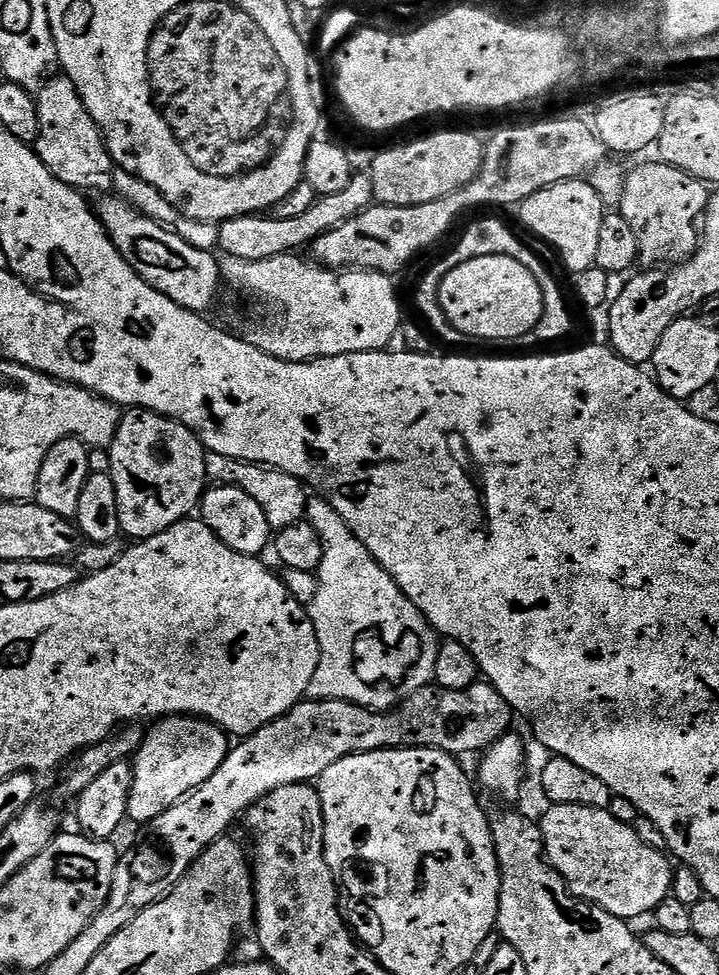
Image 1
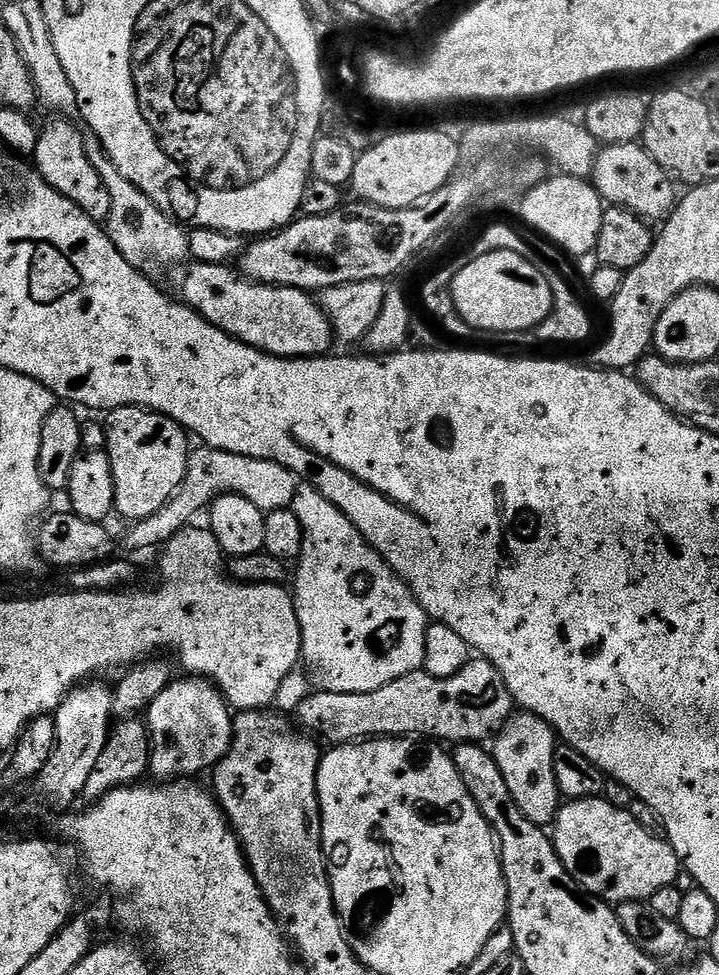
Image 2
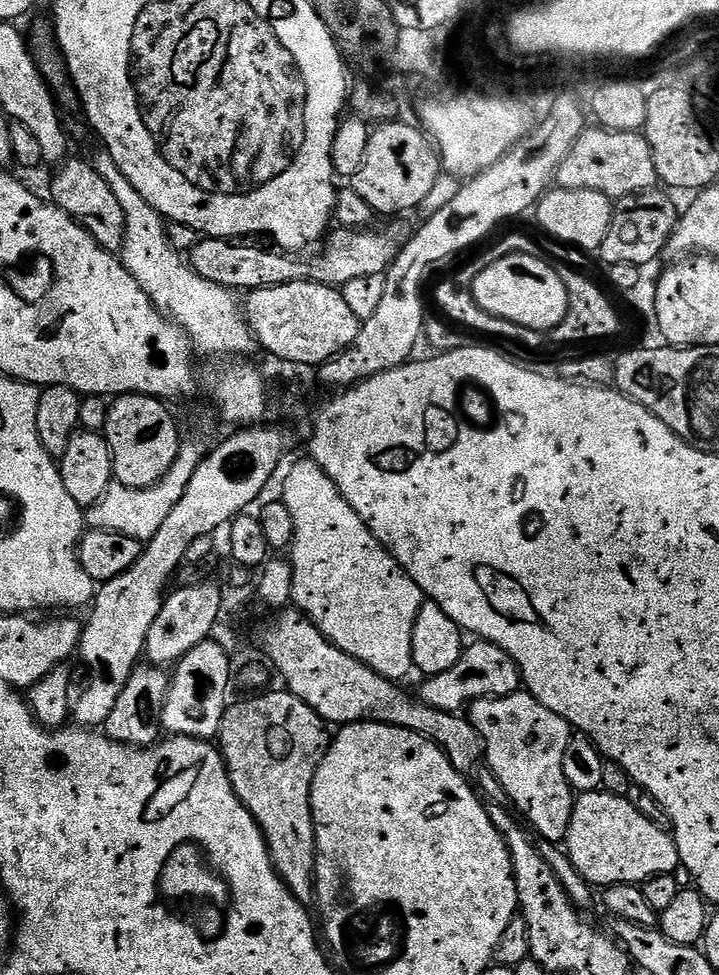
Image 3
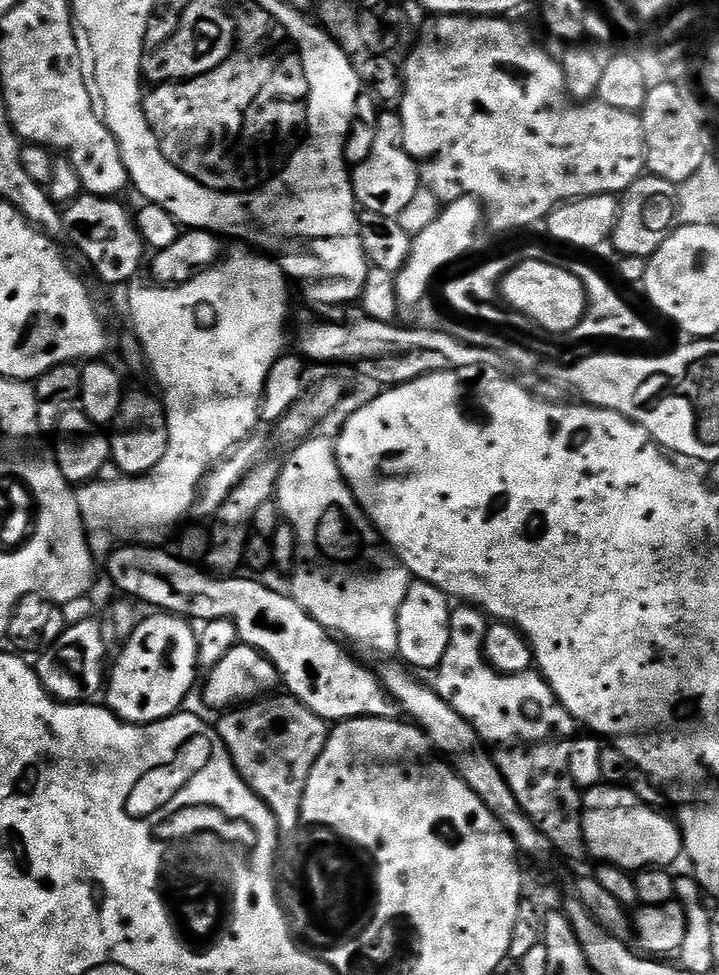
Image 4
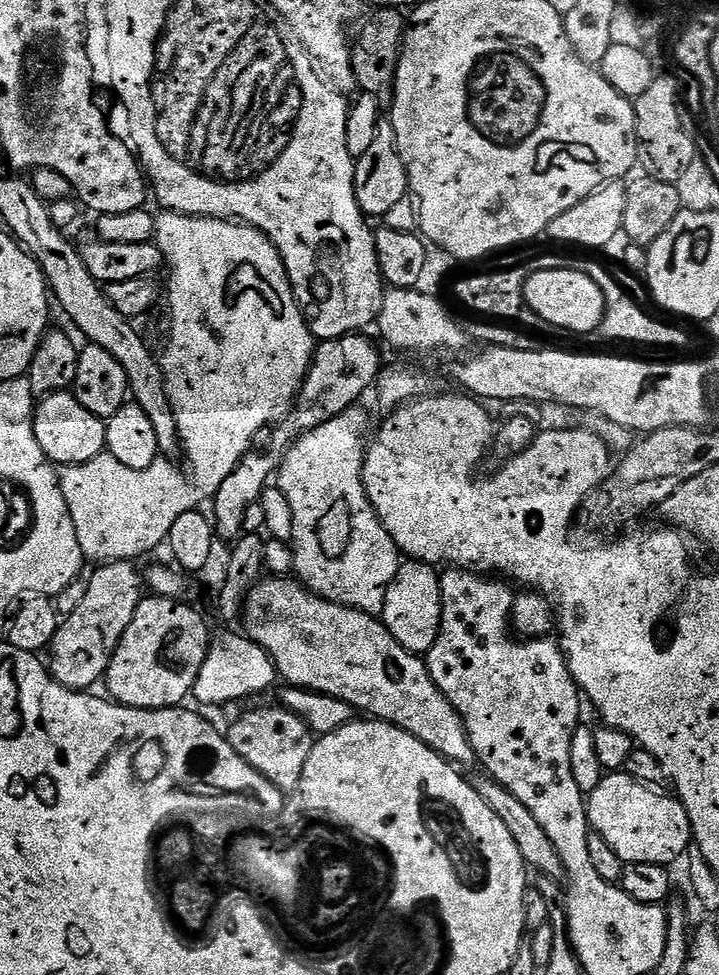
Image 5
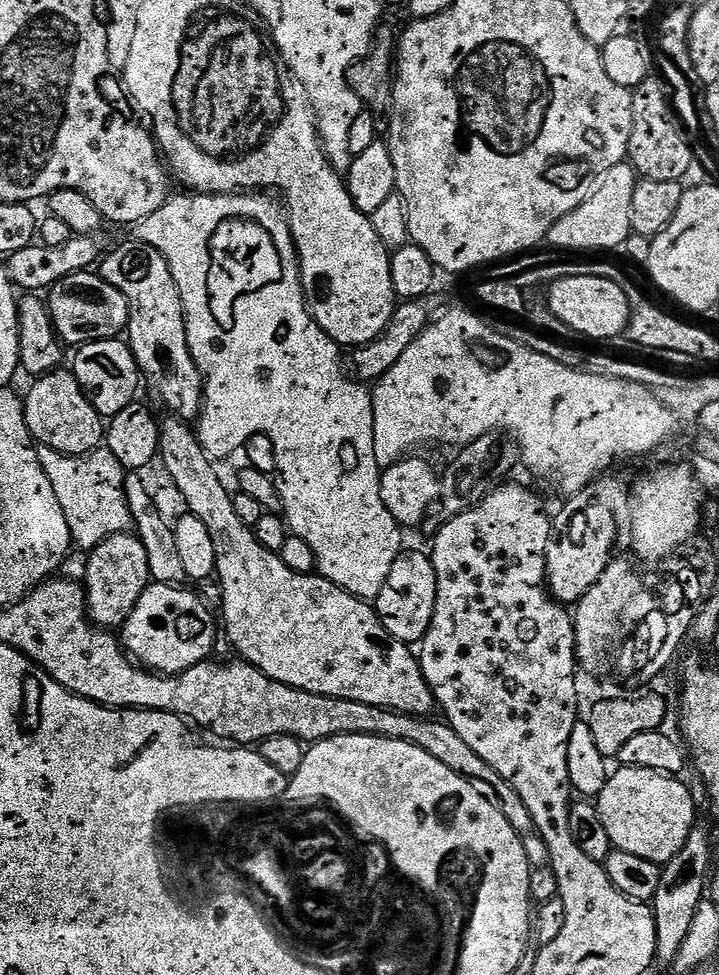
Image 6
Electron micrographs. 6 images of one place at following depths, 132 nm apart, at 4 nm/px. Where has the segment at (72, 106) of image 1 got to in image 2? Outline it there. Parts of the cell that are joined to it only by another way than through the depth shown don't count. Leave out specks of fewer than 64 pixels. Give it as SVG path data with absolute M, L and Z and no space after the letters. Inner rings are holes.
M72 118L48 119L52 120L46 121L40 128L40 137L38 138L38 146L36 147L36 155L34 157L36 171L40 173L41 178L50 187L58 190L58 194L70 198L70 202L78 205L89 218L97 222L107 221L110 214L110 190L106 190L106 182L102 182L102 178L98 178L98 170L94 170L94 166L86 154L86 136L85 133L80 133L81 125L79 123L76 125Z

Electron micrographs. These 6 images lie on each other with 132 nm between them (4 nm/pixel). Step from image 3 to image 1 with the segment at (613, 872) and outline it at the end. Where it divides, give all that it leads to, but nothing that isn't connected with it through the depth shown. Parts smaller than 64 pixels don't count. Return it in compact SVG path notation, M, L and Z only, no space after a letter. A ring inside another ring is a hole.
M553 804L547 810L539 821L546 859L579 900L596 904L619 920L636 922L647 912L655 913L658 902L673 891L673 861L654 846L646 846L633 825L618 822L607 808Z

